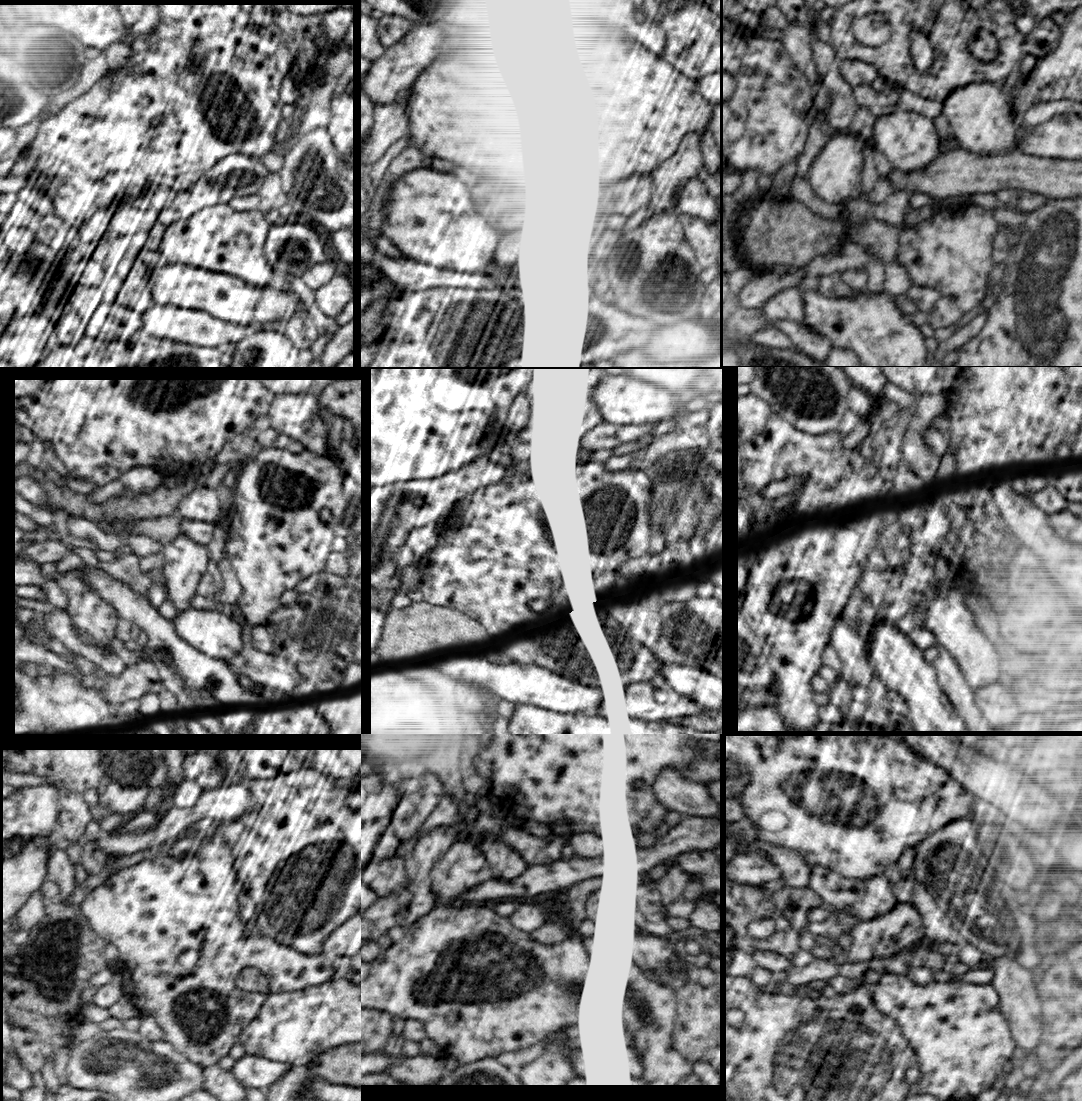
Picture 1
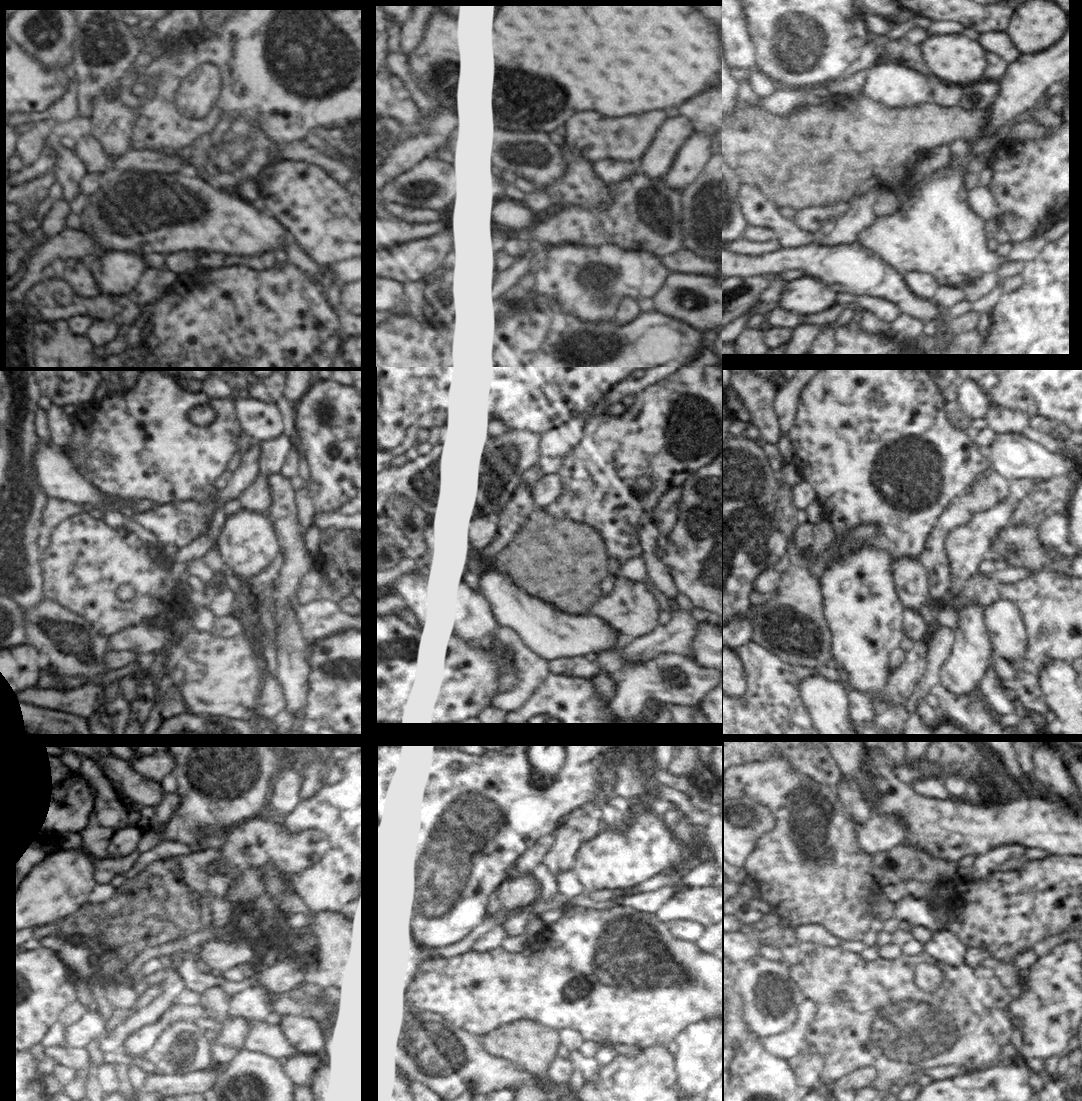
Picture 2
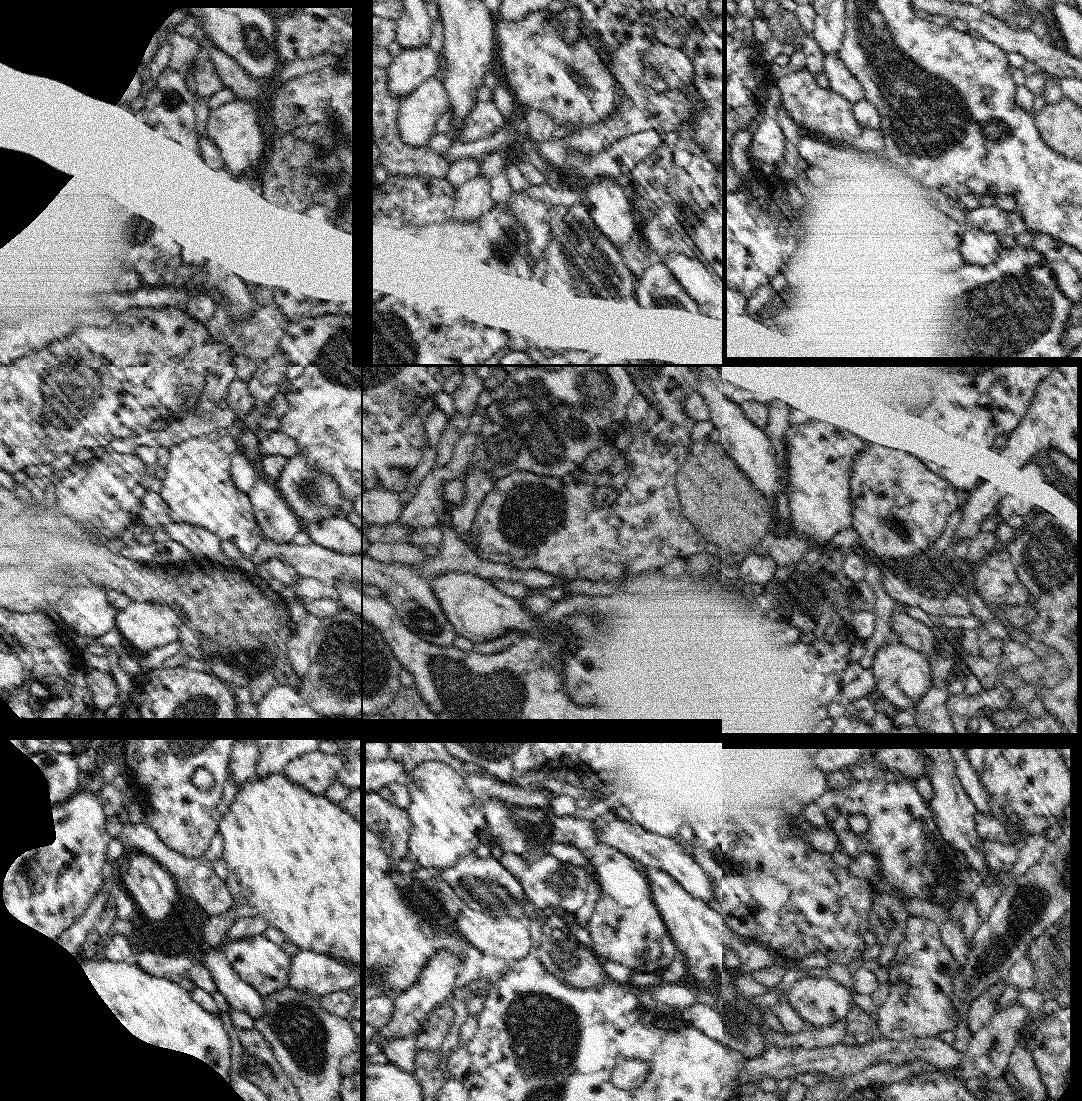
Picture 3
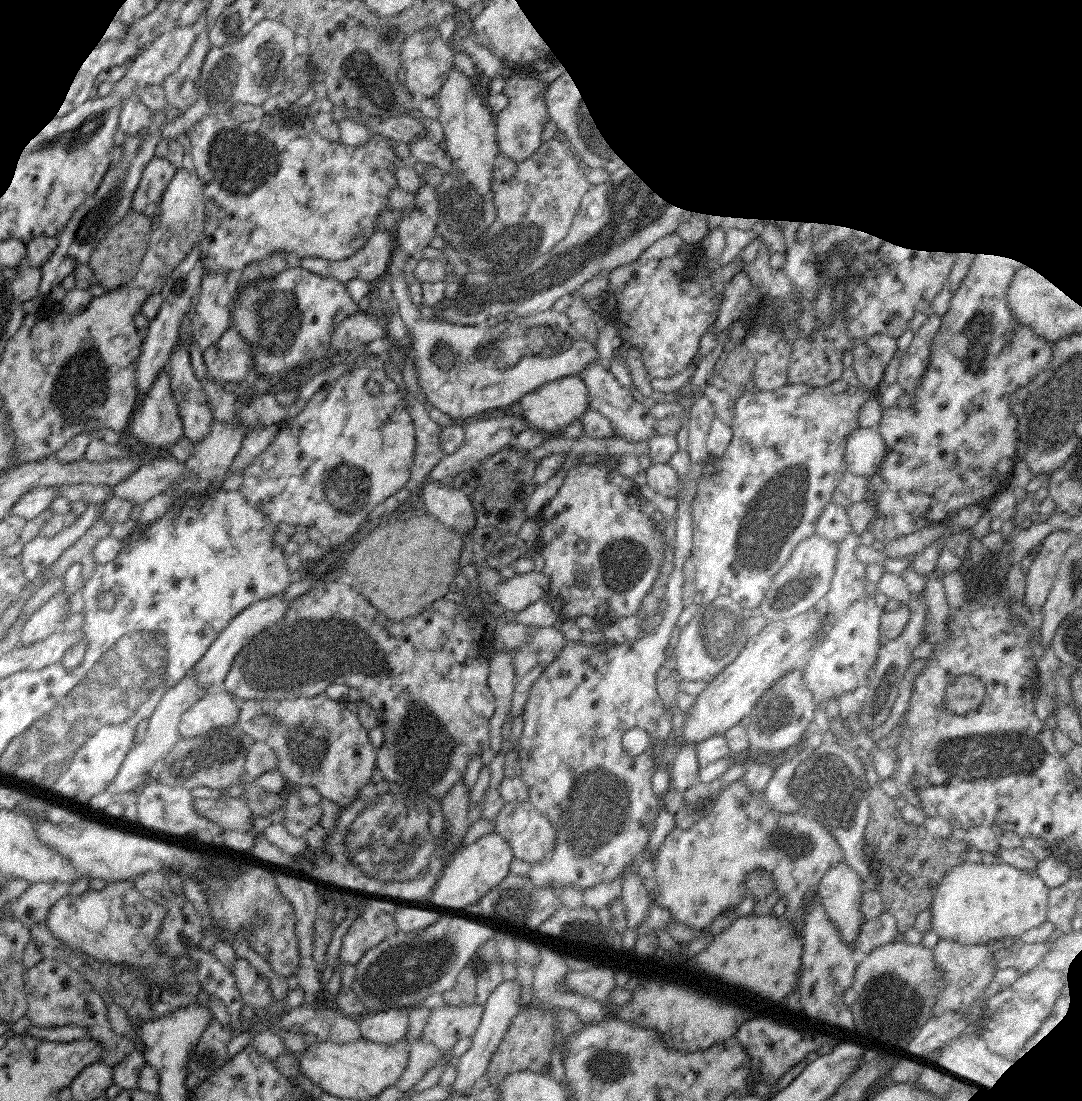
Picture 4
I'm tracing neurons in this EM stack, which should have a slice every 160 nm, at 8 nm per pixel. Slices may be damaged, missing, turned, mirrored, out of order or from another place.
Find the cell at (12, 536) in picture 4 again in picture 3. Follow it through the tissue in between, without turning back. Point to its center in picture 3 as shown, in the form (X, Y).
(819, 109)

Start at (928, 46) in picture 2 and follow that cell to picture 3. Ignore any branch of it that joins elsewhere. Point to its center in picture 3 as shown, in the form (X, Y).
(84, 609)

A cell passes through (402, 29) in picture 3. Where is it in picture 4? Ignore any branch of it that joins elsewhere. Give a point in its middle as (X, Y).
(33, 906)

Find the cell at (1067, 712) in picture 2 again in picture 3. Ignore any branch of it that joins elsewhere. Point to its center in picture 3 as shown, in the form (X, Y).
(409, 66)

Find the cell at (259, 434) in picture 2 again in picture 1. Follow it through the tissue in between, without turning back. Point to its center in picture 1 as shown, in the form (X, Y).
(202, 504)

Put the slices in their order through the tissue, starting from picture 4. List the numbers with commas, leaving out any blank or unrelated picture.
4, 1, 3, 2

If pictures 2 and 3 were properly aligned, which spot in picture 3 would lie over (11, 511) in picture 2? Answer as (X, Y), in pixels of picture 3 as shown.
(1050, 901)

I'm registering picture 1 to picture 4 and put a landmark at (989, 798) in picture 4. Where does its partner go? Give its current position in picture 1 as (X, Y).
(230, 41)

